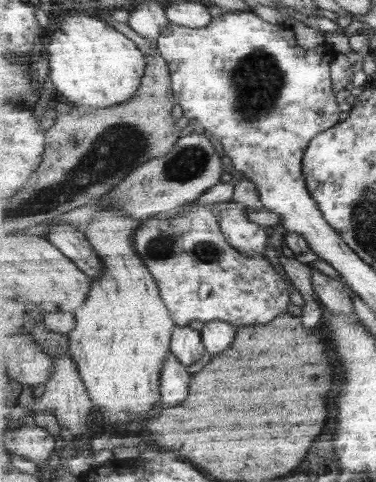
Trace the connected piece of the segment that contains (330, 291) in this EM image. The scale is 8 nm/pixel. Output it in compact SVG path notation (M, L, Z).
M312 267L311 270L313 271L313 284L317 297L323 303L325 310L331 311L333 315L339 315L339 313L349 313L350 316L356 315L356 307L352 303L348 289L340 281L324 275L322 271Z

